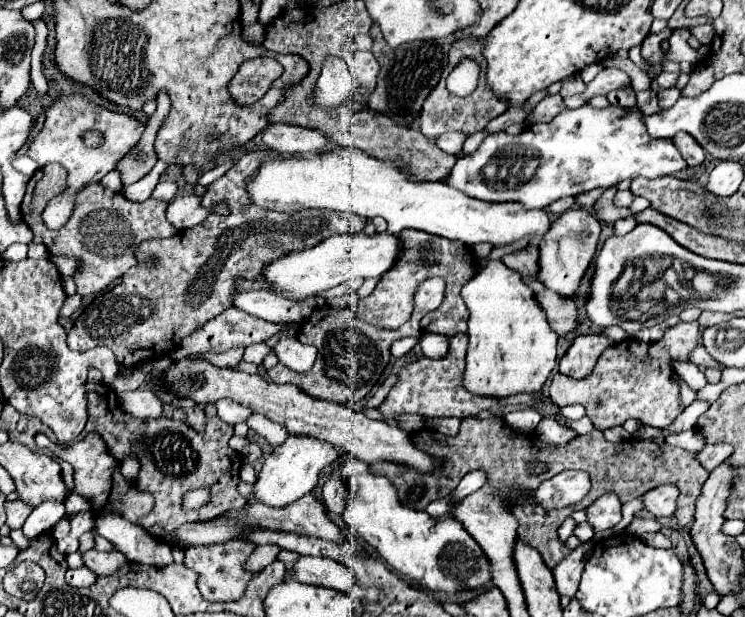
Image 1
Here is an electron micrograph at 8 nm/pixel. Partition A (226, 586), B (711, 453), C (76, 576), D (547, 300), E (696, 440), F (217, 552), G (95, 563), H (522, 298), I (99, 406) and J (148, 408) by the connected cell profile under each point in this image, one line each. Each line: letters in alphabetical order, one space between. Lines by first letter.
A F
B
C
D
E
G
H
I
J

